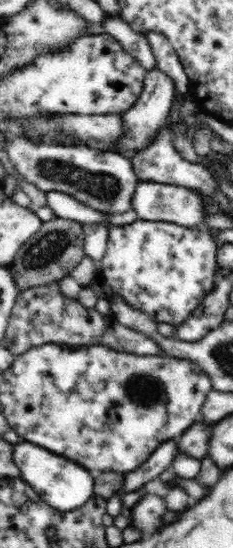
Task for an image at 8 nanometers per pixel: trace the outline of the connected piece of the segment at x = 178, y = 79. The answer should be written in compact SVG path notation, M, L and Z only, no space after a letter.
M145 32L149 40L153 55L155 55L156 66L159 67L175 85L175 92L185 94L187 92L188 78L183 70L183 65L177 56L173 45L169 43L166 36L157 32Z

